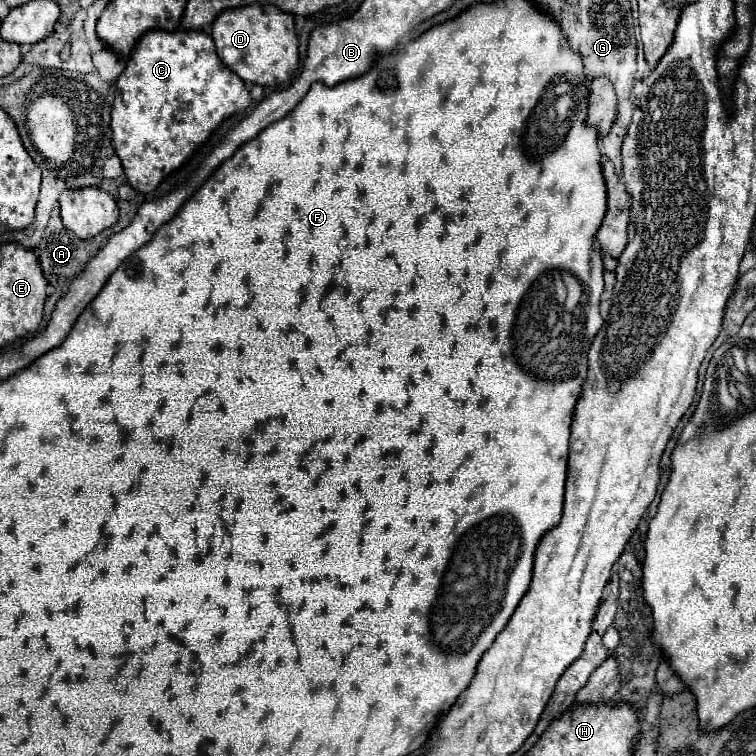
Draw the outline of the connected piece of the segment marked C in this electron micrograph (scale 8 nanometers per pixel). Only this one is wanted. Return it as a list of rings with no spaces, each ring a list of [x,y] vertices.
[[[149,30],[145,32],[127,58],[123,74],[115,82],[115,100],[111,110],[113,148],[121,158],[129,184],[139,192],[153,192],[159,182],[179,168],[199,144],[221,124],[221,120],[243,112],[251,104],[245,82],[229,70],[217,56],[215,42],[201,30]]]

